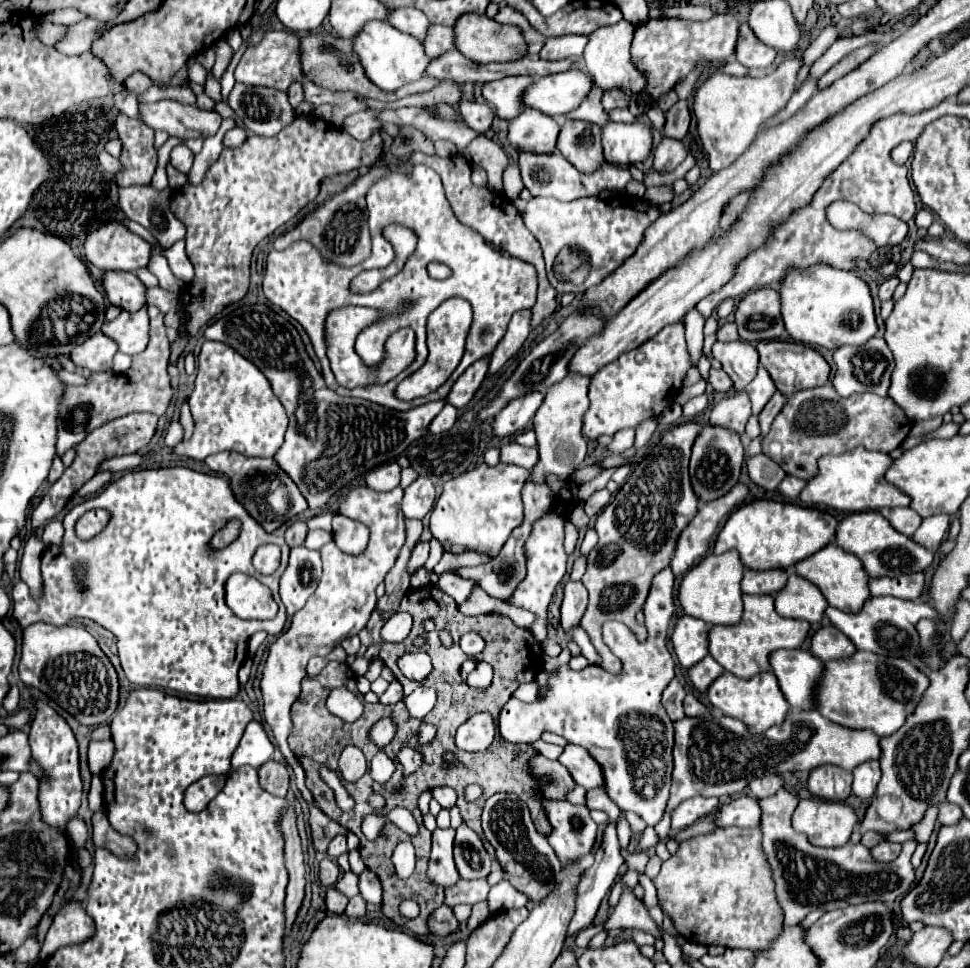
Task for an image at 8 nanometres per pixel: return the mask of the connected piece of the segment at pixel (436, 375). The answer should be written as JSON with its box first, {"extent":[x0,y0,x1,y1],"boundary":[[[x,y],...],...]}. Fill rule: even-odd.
{"extent":[394,299,472,401],"boundary":[[[448,299],[436,311],[430,313],[430,319],[428,319],[428,351],[430,351],[428,359],[418,371],[414,371],[410,377],[406,377],[396,387],[394,393],[400,401],[414,401],[414,399],[426,397],[426,395],[434,393],[442,383],[446,383],[446,379],[454,373],[454,369],[458,367],[458,363],[464,355],[464,341],[466,341],[470,323],[472,323],[472,307],[464,299]]]}

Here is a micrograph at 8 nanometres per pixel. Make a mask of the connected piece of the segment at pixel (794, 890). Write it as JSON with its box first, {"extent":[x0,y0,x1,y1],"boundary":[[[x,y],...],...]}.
{"extent":[760,789,916,925],"boundary":[[[780,789],[776,795],[760,799],[762,803],[762,833],[764,841],[762,847],[768,855],[768,863],[774,871],[776,881],[776,895],[778,903],[784,909],[784,923],[796,925],[802,921],[810,911],[824,909],[834,911],[846,907],[846,903],[866,903],[866,901],[884,901],[888,905],[894,903],[900,895],[906,895],[910,885],[916,879],[916,871],[910,863],[910,857],[916,849],[916,841],[906,841],[902,853],[896,861],[878,863],[870,855],[870,849],[862,847],[860,843],[846,843],[842,847],[816,847],[812,845],[806,835],[796,833],[792,827],[792,813],[798,807],[798,797]]]}

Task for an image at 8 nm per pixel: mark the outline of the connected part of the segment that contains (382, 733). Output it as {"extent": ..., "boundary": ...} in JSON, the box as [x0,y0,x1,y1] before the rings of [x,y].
{"extent":[370,717,396,750],"boundary":[[[387,717],[376,722],[370,731],[370,739],[382,750],[386,745],[390,744],[395,736],[396,727],[391,719]]]}

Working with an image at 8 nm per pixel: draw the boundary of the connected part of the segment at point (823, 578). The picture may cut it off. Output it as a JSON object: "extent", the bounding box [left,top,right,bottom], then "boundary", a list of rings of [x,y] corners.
{"extent":[792,543,870,611],"boundary":[[[828,543],[826,547],[822,547],[822,551],[816,551],[814,555],[810,555],[810,559],[802,559],[802,563],[796,563],[792,567],[800,577],[812,581],[822,595],[826,597],[828,605],[842,609],[842,611],[860,611],[862,603],[870,597],[870,591],[866,587],[866,571],[862,571],[862,563],[858,563],[858,559],[854,559],[854,555],[846,555],[844,551],[838,551],[838,547],[834,547],[832,543]]]}

